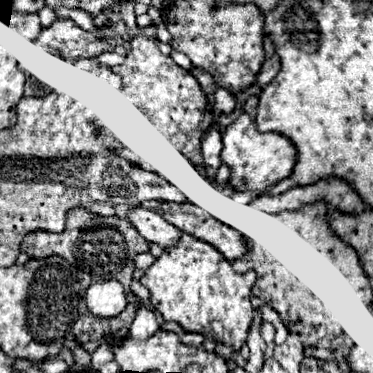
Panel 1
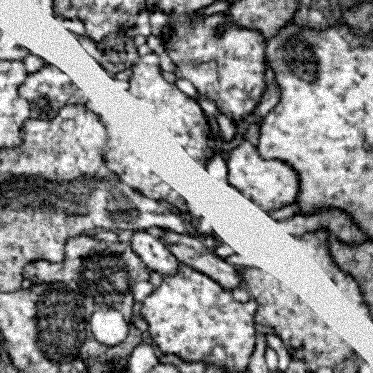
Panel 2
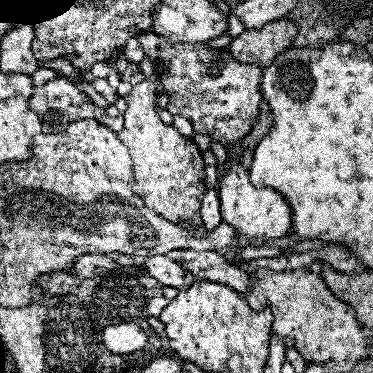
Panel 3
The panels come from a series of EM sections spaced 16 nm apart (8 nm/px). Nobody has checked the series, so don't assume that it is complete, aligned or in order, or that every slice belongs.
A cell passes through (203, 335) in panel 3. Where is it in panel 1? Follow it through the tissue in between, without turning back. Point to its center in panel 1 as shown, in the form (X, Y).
(194, 283)

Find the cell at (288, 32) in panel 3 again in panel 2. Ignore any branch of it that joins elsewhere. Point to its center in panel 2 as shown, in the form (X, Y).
(269, 14)

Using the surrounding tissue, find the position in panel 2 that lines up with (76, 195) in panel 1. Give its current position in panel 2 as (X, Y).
(78, 223)

